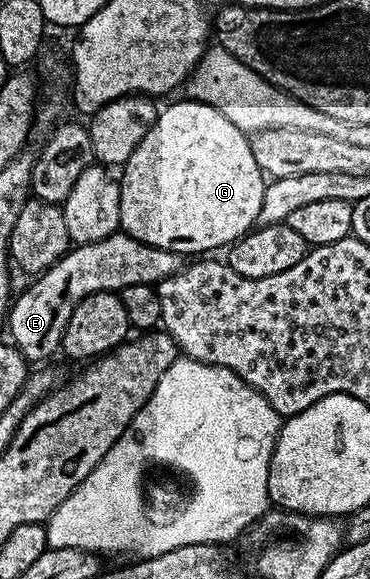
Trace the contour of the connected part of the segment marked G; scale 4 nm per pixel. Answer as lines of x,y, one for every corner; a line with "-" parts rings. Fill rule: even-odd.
185,99
163,108
136,151
120,169
121,232
152,247
183,255
206,255
209,249
229,247
255,228
268,184
252,155
250,137
234,126
216,107

